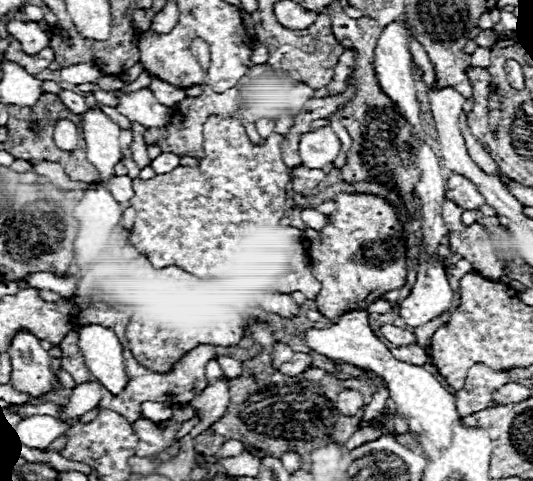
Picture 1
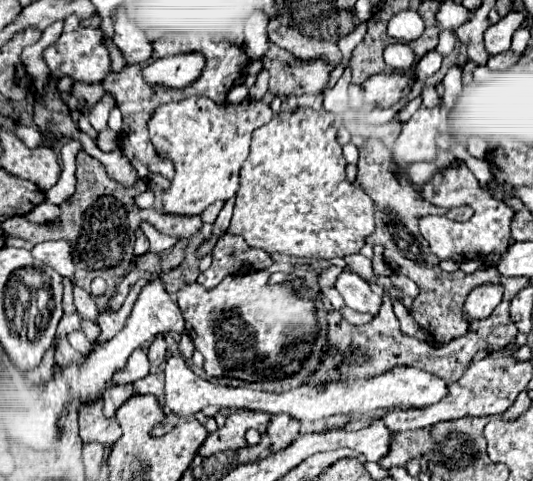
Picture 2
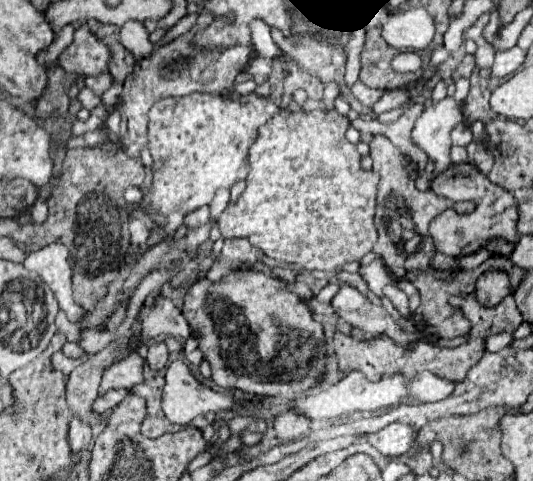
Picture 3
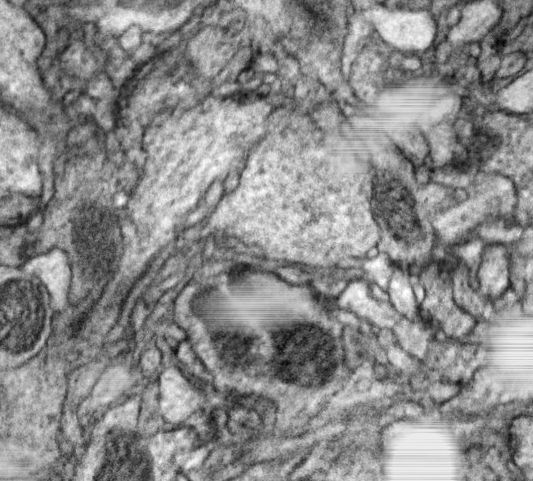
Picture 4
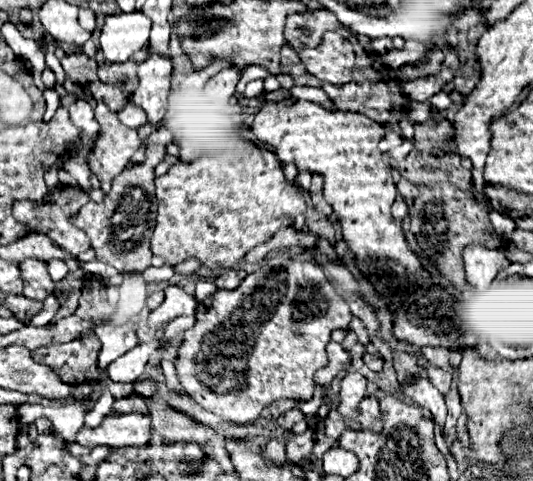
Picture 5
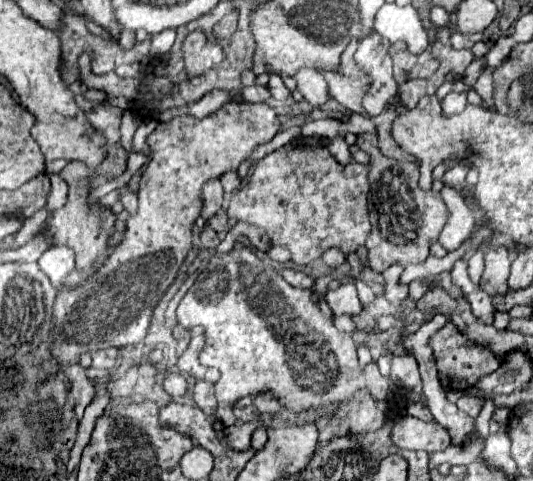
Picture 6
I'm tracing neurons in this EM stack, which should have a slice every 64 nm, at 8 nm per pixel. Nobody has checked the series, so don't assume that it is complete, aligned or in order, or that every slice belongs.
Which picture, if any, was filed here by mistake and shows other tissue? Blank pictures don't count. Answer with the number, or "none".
none

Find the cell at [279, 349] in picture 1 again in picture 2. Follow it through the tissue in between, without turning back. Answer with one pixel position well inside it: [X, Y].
[157, 243]

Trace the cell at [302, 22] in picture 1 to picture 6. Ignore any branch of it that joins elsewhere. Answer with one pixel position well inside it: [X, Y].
[494, 282]

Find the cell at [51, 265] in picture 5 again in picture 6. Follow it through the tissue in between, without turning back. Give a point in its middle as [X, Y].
[476, 264]

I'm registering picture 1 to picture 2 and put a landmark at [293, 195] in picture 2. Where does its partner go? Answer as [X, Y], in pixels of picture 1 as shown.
[214, 213]

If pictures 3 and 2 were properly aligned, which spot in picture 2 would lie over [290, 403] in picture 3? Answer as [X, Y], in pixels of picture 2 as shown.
[286, 397]

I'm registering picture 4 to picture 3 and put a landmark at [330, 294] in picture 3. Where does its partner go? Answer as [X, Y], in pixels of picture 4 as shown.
[338, 290]

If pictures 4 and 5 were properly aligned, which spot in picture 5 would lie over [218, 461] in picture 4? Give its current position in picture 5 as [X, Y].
[315, 464]

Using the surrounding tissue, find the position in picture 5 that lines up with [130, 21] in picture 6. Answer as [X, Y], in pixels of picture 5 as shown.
[402, 29]

